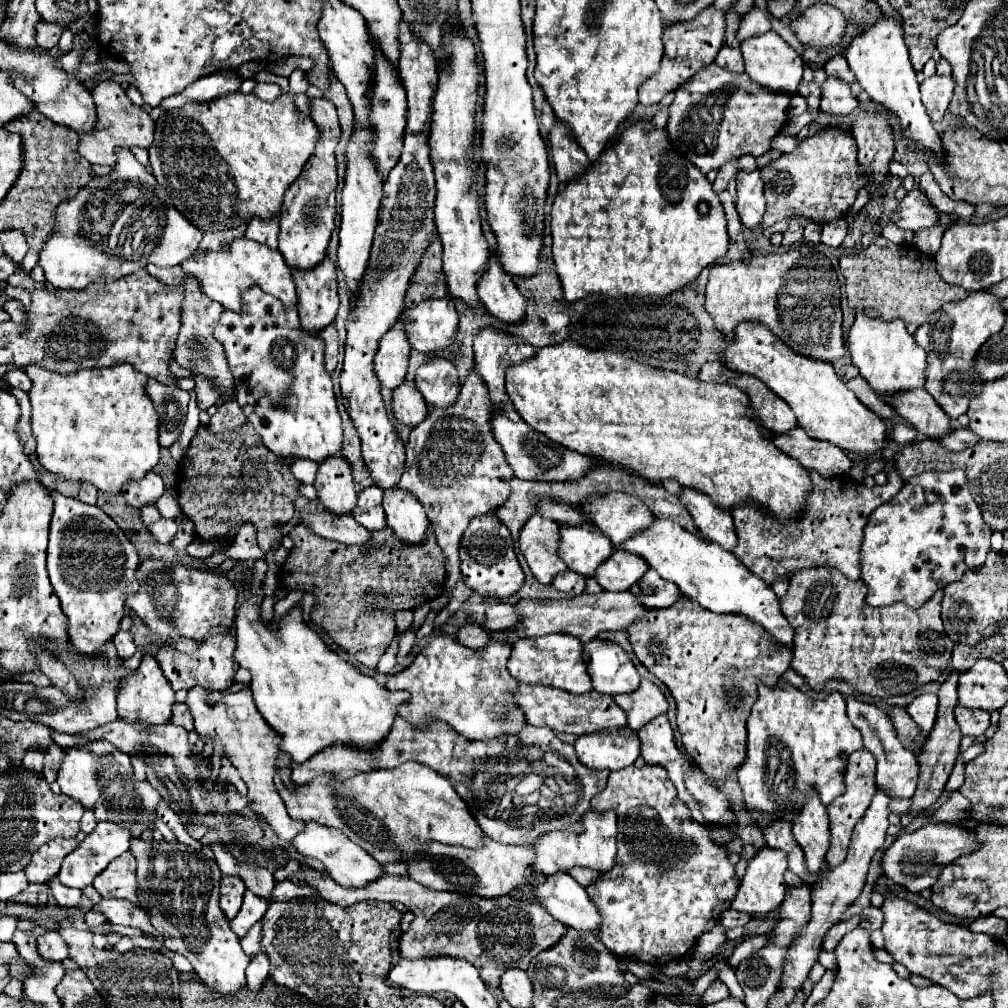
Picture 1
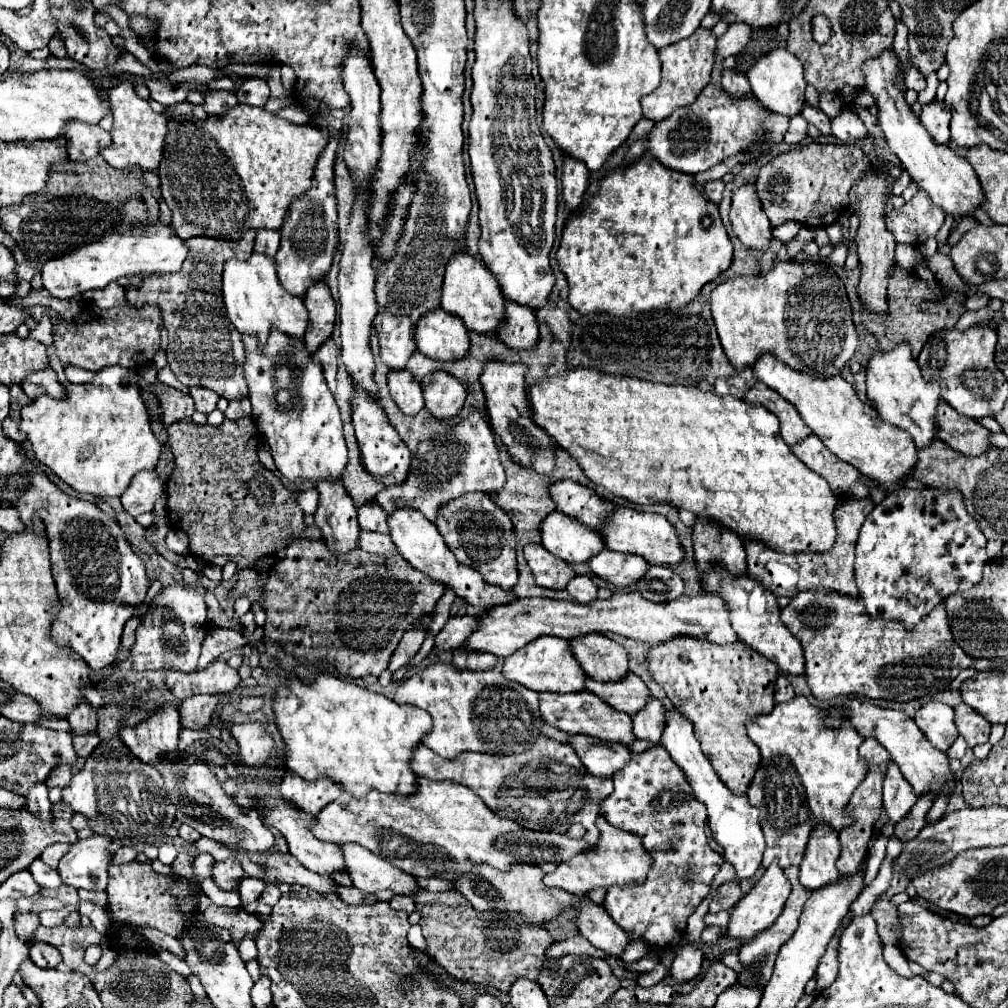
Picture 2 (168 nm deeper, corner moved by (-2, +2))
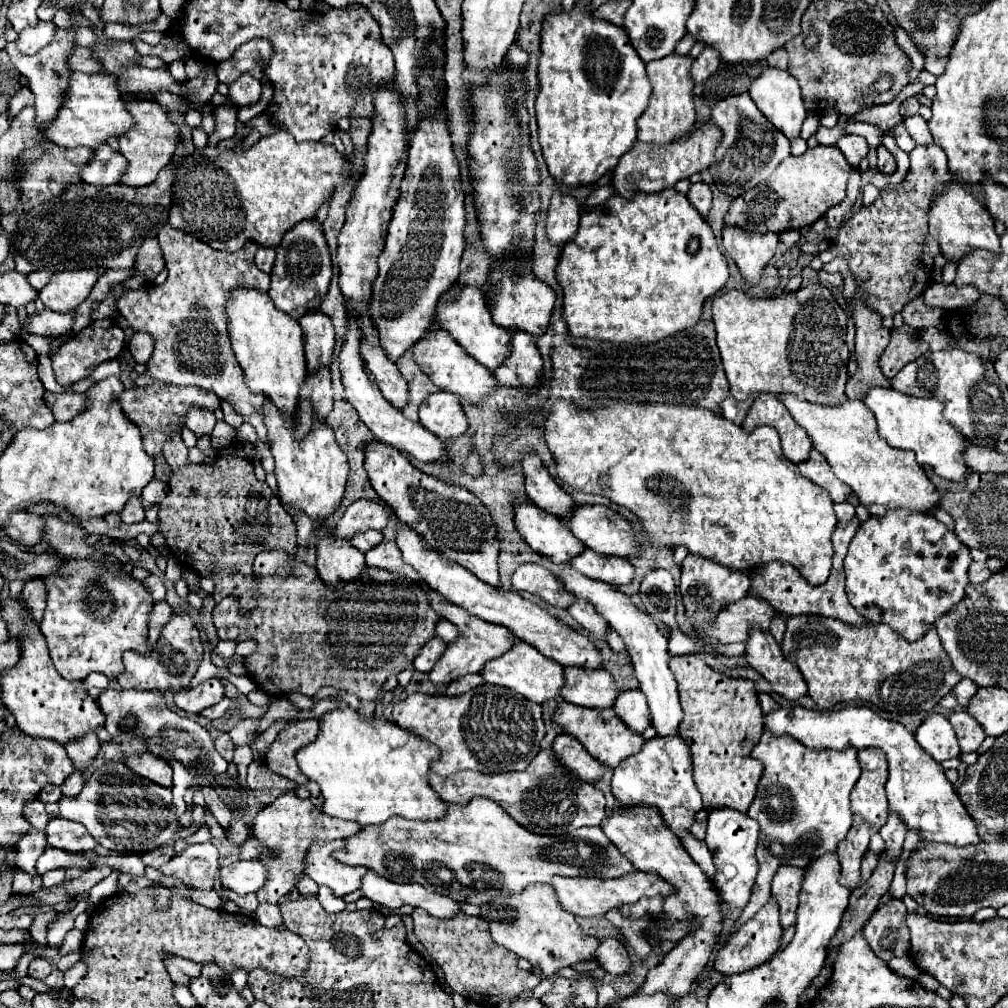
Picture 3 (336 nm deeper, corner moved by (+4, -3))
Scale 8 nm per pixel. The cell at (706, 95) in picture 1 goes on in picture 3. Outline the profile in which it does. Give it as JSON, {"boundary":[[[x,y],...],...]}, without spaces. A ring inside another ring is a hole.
{"boundary":[[[712,120],[694,126],[688,136],[678,138],[676,142],[668,142],[668,146],[652,146],[652,144],[644,144],[640,140],[634,142],[632,150],[628,150],[616,170],[614,170],[614,188],[616,194],[630,198],[634,190],[642,190],[642,192],[658,192],[664,188],[674,186],[678,180],[682,178],[690,178],[696,172],[708,170],[708,166],[712,164],[712,156],[716,152],[716,146],[720,146],[722,142],[722,134],[718,130],[718,126],[714,126]]]}

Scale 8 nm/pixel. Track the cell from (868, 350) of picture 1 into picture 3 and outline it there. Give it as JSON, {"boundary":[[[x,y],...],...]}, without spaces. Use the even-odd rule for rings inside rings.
{"boundary":[[[874,386],[864,396],[864,404],[872,410],[878,422],[878,434],[890,446],[912,450],[920,466],[934,468],[934,472],[946,480],[952,480],[952,482],[964,480],[964,476],[968,474],[968,466],[962,458],[964,436],[946,422],[946,418],[942,416],[944,406],[942,402],[938,402],[938,398],[916,398],[892,386],[890,388]]]}

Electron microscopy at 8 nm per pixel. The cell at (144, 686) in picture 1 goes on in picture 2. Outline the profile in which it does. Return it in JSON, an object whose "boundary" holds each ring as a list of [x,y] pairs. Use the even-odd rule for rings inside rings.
{"boundary":[[[166,705],[140,725],[120,729],[120,739],[140,761],[156,765],[162,757],[178,749],[178,733],[178,711],[172,705]]]}

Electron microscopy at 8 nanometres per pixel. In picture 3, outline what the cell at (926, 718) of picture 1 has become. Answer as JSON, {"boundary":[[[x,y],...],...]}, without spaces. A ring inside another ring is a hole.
{"boundary":[[[930,714],[922,720],[918,730],[914,732],[918,744],[936,760],[948,760],[960,756],[960,746],[954,734],[952,724],[944,714]]]}

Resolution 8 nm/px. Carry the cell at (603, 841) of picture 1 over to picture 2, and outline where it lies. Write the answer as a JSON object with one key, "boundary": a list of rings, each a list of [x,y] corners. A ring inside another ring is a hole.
{"boundary":[[[604,817],[596,819],[596,827],[600,829],[598,849],[590,853],[578,853],[570,861],[560,863],[554,873],[548,873],[544,877],[546,885],[564,889],[576,897],[588,897],[590,891],[600,889],[600,887],[608,889],[614,885],[642,885],[642,881],[646,881],[646,875],[652,867],[652,857],[642,847],[640,837],[610,825]]]}

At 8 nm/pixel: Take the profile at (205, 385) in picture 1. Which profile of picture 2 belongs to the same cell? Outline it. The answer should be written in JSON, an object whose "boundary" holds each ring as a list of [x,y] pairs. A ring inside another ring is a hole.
{"boundary":[[[190,387],[188,389],[188,395],[194,399],[194,407],[196,411],[208,415],[216,409],[216,403],[218,403],[218,393],[210,391],[210,389],[202,389],[202,387]]]}

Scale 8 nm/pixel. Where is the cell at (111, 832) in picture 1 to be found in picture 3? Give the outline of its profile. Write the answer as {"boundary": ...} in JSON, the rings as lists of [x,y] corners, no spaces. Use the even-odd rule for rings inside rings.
{"boundary":[[[50,870],[48,874],[42,876],[42,886],[44,886],[44,888],[60,886],[64,880],[66,880],[66,870]]]}

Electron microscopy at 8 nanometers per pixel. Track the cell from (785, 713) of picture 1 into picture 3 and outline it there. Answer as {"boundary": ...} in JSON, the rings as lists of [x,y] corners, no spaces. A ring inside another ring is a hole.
{"boundary":[[[768,730],[752,748],[752,758],[758,758],[764,764],[756,798],[748,808],[748,814],[760,824],[760,844],[756,850],[760,870],[752,898],[736,924],[752,918],[758,908],[768,902],[772,876],[776,874],[778,866],[784,864],[784,860],[794,860],[794,866],[806,868],[818,856],[834,852],[838,842],[846,838],[852,826],[850,792],[862,772],[858,752],[854,748],[812,750],[808,746],[802,746],[792,736],[774,736],[768,734]],[[770,846],[784,846],[792,852],[790,856],[778,856],[770,850]]]}

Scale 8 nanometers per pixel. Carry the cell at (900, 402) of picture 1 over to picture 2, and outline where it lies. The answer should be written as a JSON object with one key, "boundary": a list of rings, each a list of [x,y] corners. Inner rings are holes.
{"boundary":[[[948,403],[938,405],[938,437],[952,449],[976,457],[986,453],[990,443],[990,431],[978,421],[956,413]]]}

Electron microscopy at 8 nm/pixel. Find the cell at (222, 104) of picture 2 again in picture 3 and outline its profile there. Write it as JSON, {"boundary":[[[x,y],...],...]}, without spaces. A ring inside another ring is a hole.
{"boundary":[[[220,104],[214,108],[216,128],[208,138],[208,144],[216,146],[220,140],[232,138],[236,134],[236,106]]]}

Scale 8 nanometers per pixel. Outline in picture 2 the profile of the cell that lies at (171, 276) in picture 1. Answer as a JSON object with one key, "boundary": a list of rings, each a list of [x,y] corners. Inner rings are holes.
{"boundary":[[[248,231],[240,241],[190,237],[184,241],[188,255],[180,273],[160,275],[152,281],[142,281],[140,287],[126,289],[126,299],[134,307],[158,305],[162,309],[164,327],[168,331],[166,357],[176,379],[186,387],[198,385],[212,389],[228,401],[248,397],[248,385],[244,379],[244,345],[240,333],[230,325],[222,301],[222,271],[230,259],[246,261],[252,255],[254,239],[256,231]]]}

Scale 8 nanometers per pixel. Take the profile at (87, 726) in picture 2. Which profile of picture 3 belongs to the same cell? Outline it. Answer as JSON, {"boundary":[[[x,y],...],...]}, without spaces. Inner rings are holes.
{"boundary":[[[96,732],[92,734],[84,734],[84,738],[76,738],[76,742],[68,742],[68,746],[64,746],[68,756],[72,758],[72,762],[86,770],[86,766],[90,764],[90,760],[98,754],[100,750],[100,740],[96,736]]]}

